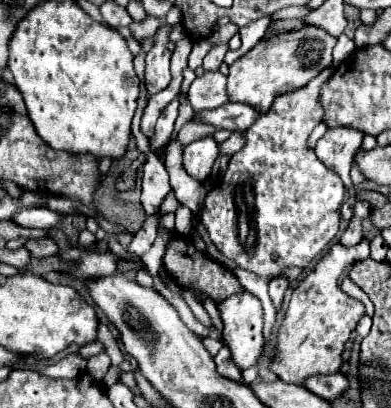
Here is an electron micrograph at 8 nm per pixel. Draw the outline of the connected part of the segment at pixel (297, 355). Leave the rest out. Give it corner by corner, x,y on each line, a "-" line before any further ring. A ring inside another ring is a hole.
363,238
355,246
343,246
335,242
331,250
319,260
315,270
297,286
291,296
289,310
279,330
277,356
271,370
285,382
303,386
303,380
313,374
337,372
341,364
341,352
355,328
359,316
365,312
359,300
353,300
339,288
339,276
343,270
359,260
369,258
369,240

